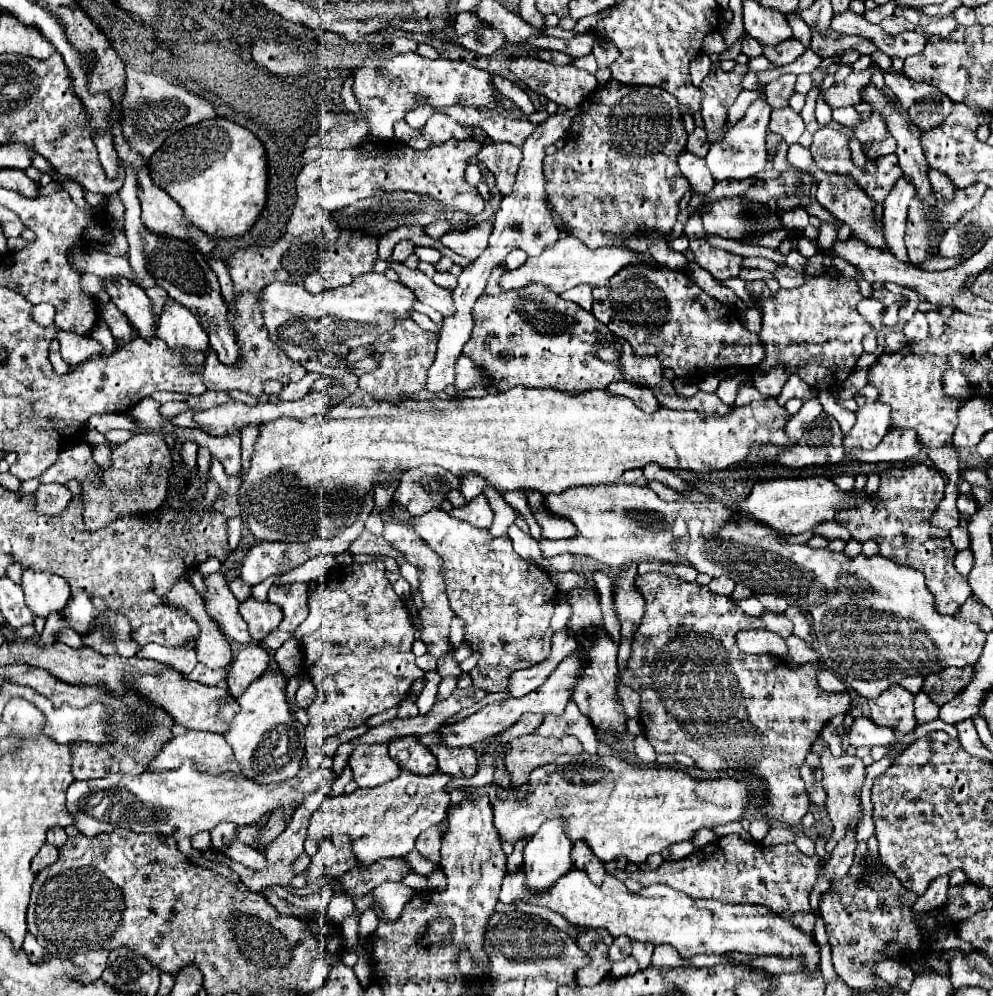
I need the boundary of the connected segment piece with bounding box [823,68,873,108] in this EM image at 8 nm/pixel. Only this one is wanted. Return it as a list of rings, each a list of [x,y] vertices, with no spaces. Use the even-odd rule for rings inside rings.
[[[867,68],[863,72],[851,72],[843,82],[833,84],[823,92],[825,102],[831,108],[841,108],[841,106],[855,106],[861,102],[861,86],[869,82],[873,74],[873,68]]]

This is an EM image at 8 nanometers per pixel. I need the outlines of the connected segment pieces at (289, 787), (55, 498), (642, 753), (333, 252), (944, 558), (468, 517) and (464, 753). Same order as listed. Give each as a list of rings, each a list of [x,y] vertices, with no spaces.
[[[187,760],[179,770],[161,770],[161,772],[143,772],[139,776],[131,774],[111,774],[103,780],[81,780],[73,782],[67,790],[67,808],[71,816],[77,822],[77,828],[87,836],[97,834],[111,834],[117,828],[125,828],[131,832],[161,832],[167,836],[173,836],[177,840],[179,850],[185,856],[193,854],[191,838],[197,832],[211,830],[221,822],[233,822],[233,824],[255,824],[267,814],[279,812],[283,806],[291,806],[293,810],[299,808],[303,798],[307,794],[313,794],[321,784],[335,782],[337,774],[327,768],[309,768],[303,766],[301,772],[285,782],[271,782],[271,784],[257,784],[255,780],[247,780],[245,776],[237,776],[235,772],[219,772],[219,774],[207,774],[197,770],[197,764],[193,760]]]
[[[41,484],[39,490],[35,492],[35,498],[37,498],[37,502],[35,502],[37,512],[53,516],[67,508],[73,494],[69,492],[69,488],[65,484]]]
[[[639,734],[639,736],[635,736],[635,754],[645,762],[645,764],[655,764],[655,750],[653,750],[653,746],[649,744],[649,740],[643,736],[643,734]]]
[[[379,140],[373,144],[361,144],[349,150],[321,150],[321,156],[303,166],[297,176],[297,202],[287,222],[285,234],[273,246],[249,246],[237,250],[227,260],[227,272],[233,280],[233,302],[227,304],[231,326],[235,328],[235,338],[239,340],[239,352],[243,352],[241,368],[227,368],[219,364],[215,352],[209,352],[209,362],[203,372],[203,384],[207,390],[229,390],[241,388],[249,394],[261,394],[263,380],[299,382],[307,370],[301,362],[291,362],[291,358],[269,340],[263,328],[263,308],[259,304],[259,292],[271,282],[297,284],[311,294],[319,294],[327,288],[343,286],[353,282],[359,274],[373,270],[373,260],[377,258],[377,238],[361,232],[339,230],[331,220],[333,210],[353,204],[361,198],[400,191],[421,192],[433,200],[445,200],[469,214],[479,214],[483,210],[483,198],[477,188],[471,188],[465,180],[465,168],[469,158],[483,148],[477,140],[449,140],[437,144],[429,150],[415,150],[407,144]]]
[[[921,462],[887,468],[885,472],[881,472],[877,500],[863,502],[859,508],[849,512],[839,512],[837,520],[843,526],[849,526],[853,540],[875,540],[879,544],[881,556],[923,572],[927,578],[927,588],[933,592],[935,604],[939,604],[939,612],[953,614],[971,596],[971,588],[967,578],[961,576],[953,566],[956,549],[953,548],[951,540],[947,538],[947,534],[945,538],[933,538],[939,528],[933,528],[929,524],[929,516],[943,500],[945,486],[941,474]]]
[[[477,496],[475,500],[471,500],[467,506],[463,508],[453,508],[449,514],[473,524],[473,526],[479,526],[479,528],[489,528],[491,522],[493,522],[493,510],[489,506],[489,500],[487,496]]]
[[[435,744],[431,754],[437,758],[439,770],[453,778],[473,776],[477,770],[477,754],[473,748],[447,748],[445,744]]]

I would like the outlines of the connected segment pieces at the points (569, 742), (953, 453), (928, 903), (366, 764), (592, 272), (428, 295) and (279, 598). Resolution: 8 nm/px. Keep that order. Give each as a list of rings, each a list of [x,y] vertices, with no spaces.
[[[535,734],[521,736],[511,740],[511,752],[507,756],[507,768],[513,774],[513,786],[521,786],[527,782],[529,772],[539,764],[553,762],[559,754],[581,754],[581,742],[573,736],[565,740],[557,738],[541,738]]]
[[[953,446],[929,450],[929,458],[945,478],[957,478],[957,450]]]
[[[939,876],[931,882],[929,890],[919,896],[919,900],[915,902],[915,910],[917,912],[925,912],[925,910],[931,910],[935,906],[941,906],[945,900],[947,900],[947,888],[949,888],[949,876]]]
[[[357,744],[349,754],[349,768],[361,788],[385,784],[401,770],[399,764],[389,758],[385,744]]]
[[[565,236],[565,238],[559,238],[555,244],[551,244],[551,248],[545,248],[541,256],[527,258],[527,262],[521,268],[513,272],[507,270],[499,280],[499,288],[503,288],[503,292],[509,292],[515,288],[525,288],[527,284],[541,284],[559,296],[577,284],[605,286],[609,284],[611,276],[615,276],[629,262],[653,264],[653,258],[649,254],[639,254],[621,246],[603,246],[603,248],[591,250],[585,244],[581,244],[581,240],[577,240],[575,236]]]
[[[391,262],[389,268],[393,268],[393,270],[397,272],[399,282],[401,282],[403,286],[411,288],[411,290],[415,292],[415,296],[417,296],[423,304],[439,310],[443,316],[451,316],[451,312],[453,312],[453,298],[451,298],[451,292],[449,292],[449,290],[437,286],[437,284],[435,284],[431,278],[427,278],[421,270],[417,270],[417,268],[411,270],[411,268],[407,268],[403,262]]]
[[[283,584],[269,588],[269,602],[275,602],[283,610],[283,620],[279,624],[281,630],[293,632],[309,614],[307,606],[307,584]]]

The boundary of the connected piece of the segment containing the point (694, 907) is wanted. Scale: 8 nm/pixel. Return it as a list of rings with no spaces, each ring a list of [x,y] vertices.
[[[523,868],[517,872],[505,872],[499,900],[513,904],[523,900],[533,906],[547,906],[563,914],[571,924],[585,928],[605,928],[611,936],[629,936],[631,940],[649,940],[653,944],[671,944],[681,958],[697,954],[755,954],[755,956],[781,956],[781,958],[803,958],[803,968],[809,978],[819,972],[821,946],[813,934],[803,932],[783,916],[775,916],[771,908],[761,904],[723,904],[717,900],[693,900],[683,892],[669,886],[655,884],[643,888],[643,892],[627,892],[625,884],[613,876],[605,876],[603,884],[597,886],[585,872],[573,868],[567,876],[555,882],[551,892],[543,896],[527,896],[527,884]]]

